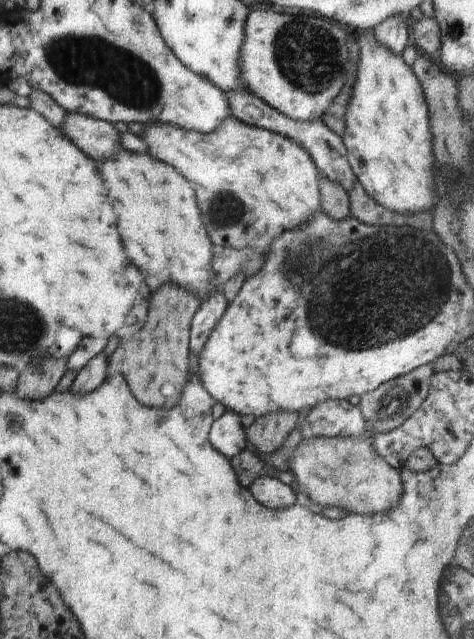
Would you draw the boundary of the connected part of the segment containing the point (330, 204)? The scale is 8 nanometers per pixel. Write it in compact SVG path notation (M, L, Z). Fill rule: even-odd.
M322 172L318 178L321 211L334 220L350 216L349 194L345 188L340 183L332 182Z

